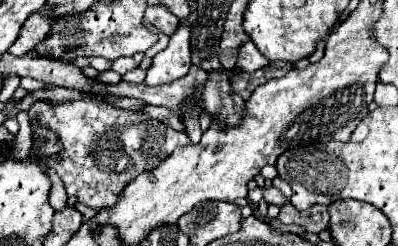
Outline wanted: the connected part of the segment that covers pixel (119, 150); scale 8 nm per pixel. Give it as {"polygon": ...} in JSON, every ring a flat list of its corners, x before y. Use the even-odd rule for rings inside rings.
{"polygon":[[37,100,29,108,29,116,61,136,65,150,59,160,49,158,47,164,59,174,69,196,95,210,115,204,129,180,135,180,141,172,151,172,173,150,189,144,185,132,177,132,141,112,113,108,103,102,65,102,51,108]]}

